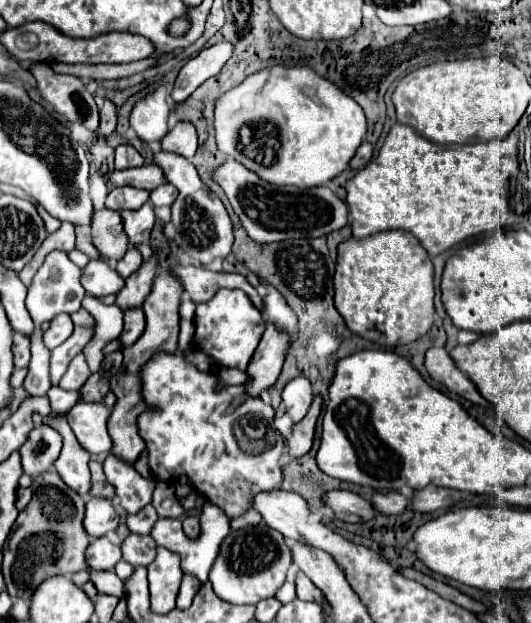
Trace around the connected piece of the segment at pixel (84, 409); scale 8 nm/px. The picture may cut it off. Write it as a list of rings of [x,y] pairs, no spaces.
[[[77,403],[69,413],[67,421],[87,453],[109,453],[111,437],[107,435],[109,409],[103,403]]]

